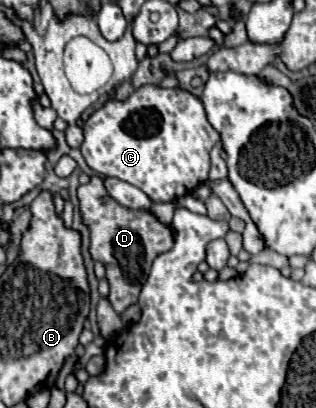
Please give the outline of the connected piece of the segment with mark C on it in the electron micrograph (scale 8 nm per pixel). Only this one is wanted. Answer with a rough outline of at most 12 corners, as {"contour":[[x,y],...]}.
{"contour":[[200,99],[108,101],[80,147],[100,177],[170,203],[208,179]]}

